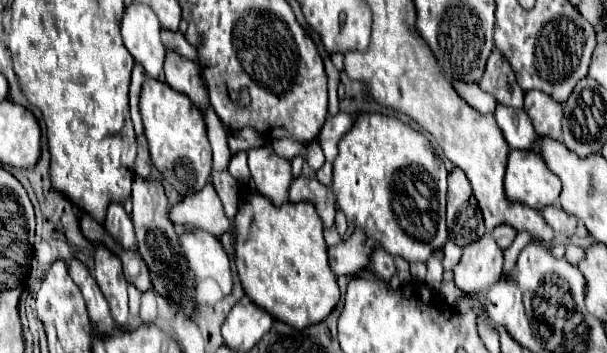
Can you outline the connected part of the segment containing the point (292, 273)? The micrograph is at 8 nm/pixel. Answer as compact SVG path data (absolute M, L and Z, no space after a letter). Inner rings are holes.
M244 193L234 219L234 263L246 295L274 319L292 327L324 321L340 299L340 289L328 267L322 221L312 203L272 205L264 195Z

